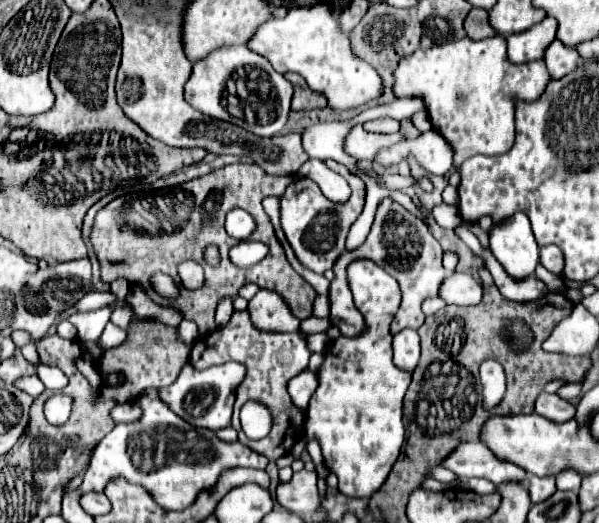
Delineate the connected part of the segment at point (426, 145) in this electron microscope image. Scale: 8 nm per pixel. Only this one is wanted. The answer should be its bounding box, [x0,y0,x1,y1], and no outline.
[378,131,454,175]

